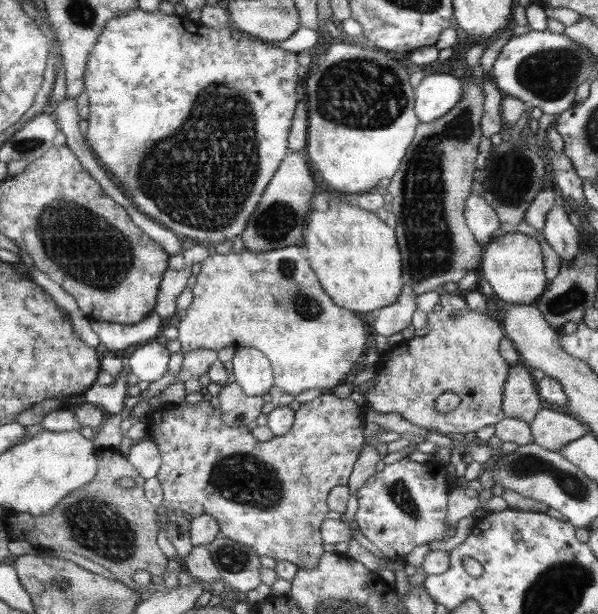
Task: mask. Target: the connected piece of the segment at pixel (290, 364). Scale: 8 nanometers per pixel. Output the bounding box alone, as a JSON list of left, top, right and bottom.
[177,245,368,394]

